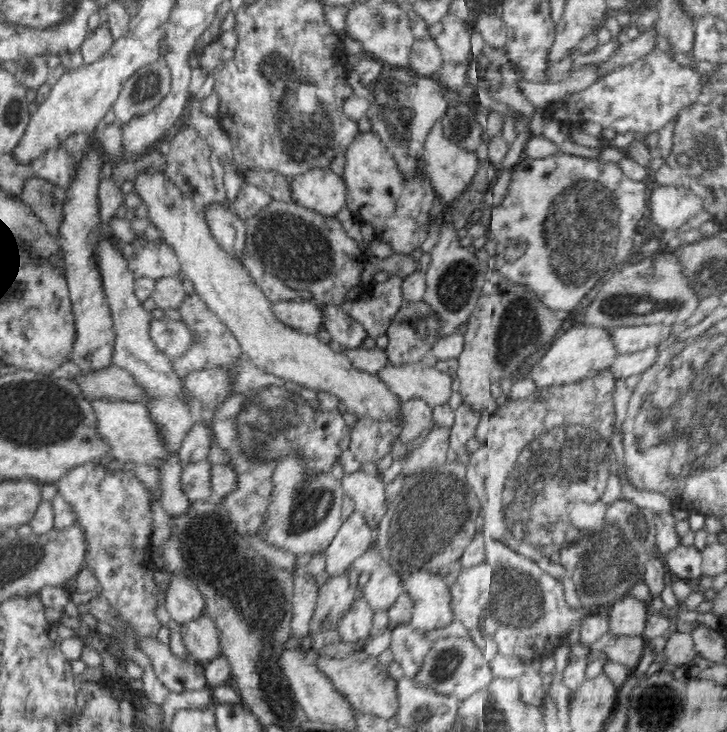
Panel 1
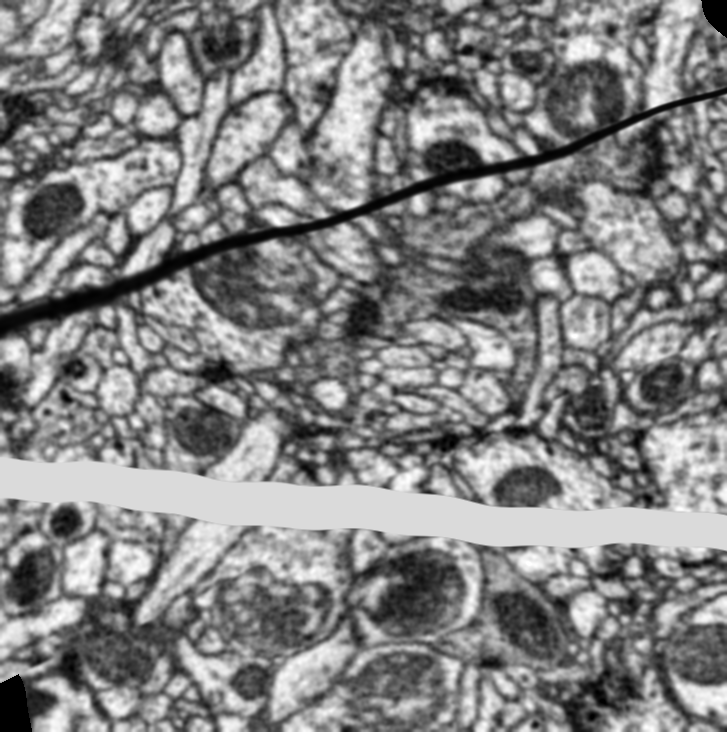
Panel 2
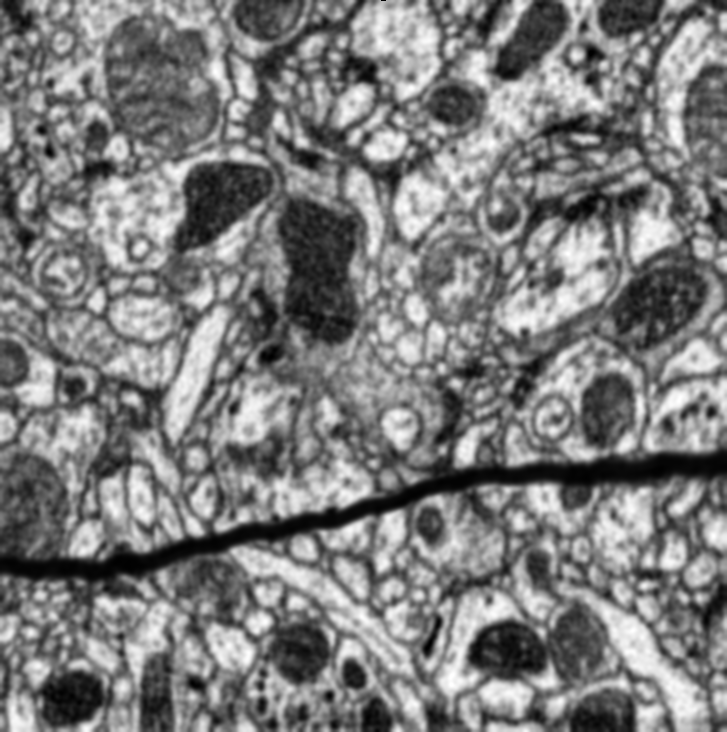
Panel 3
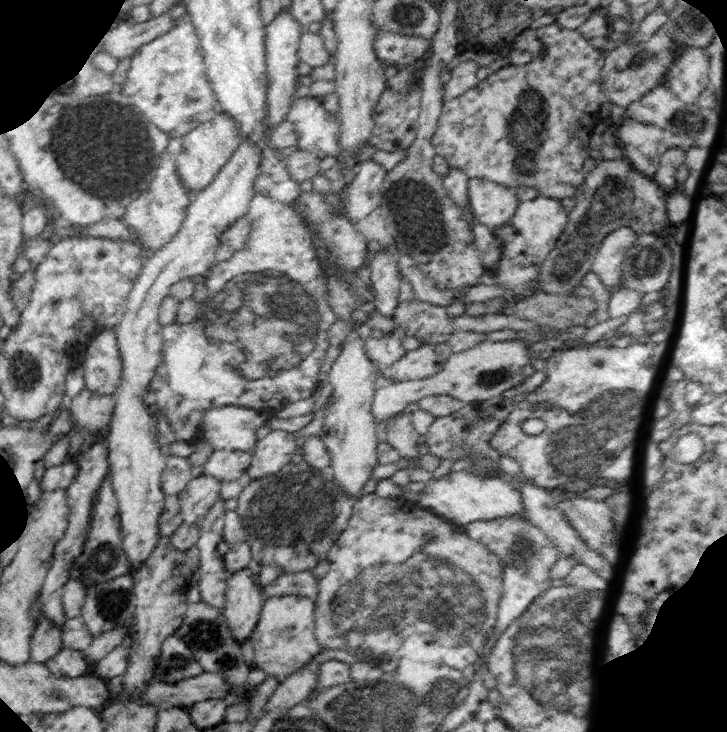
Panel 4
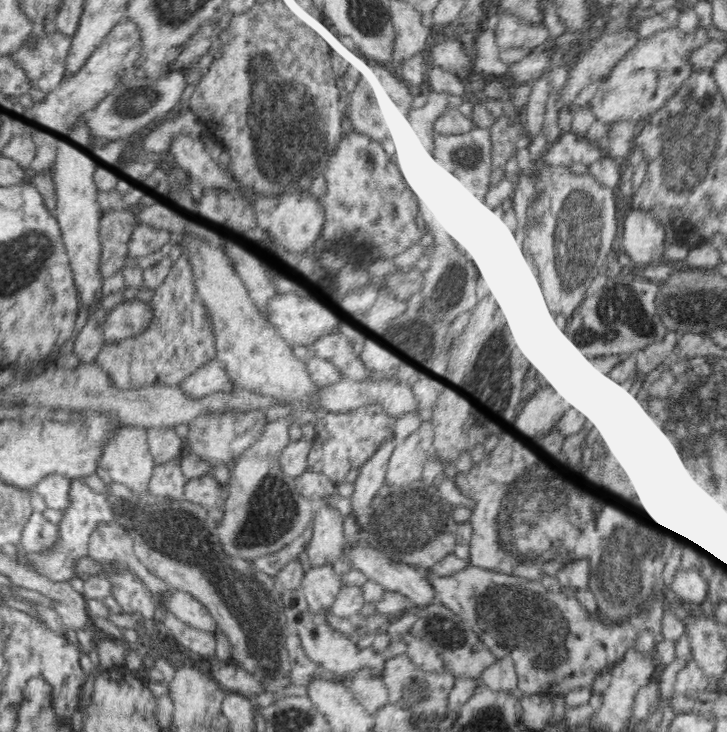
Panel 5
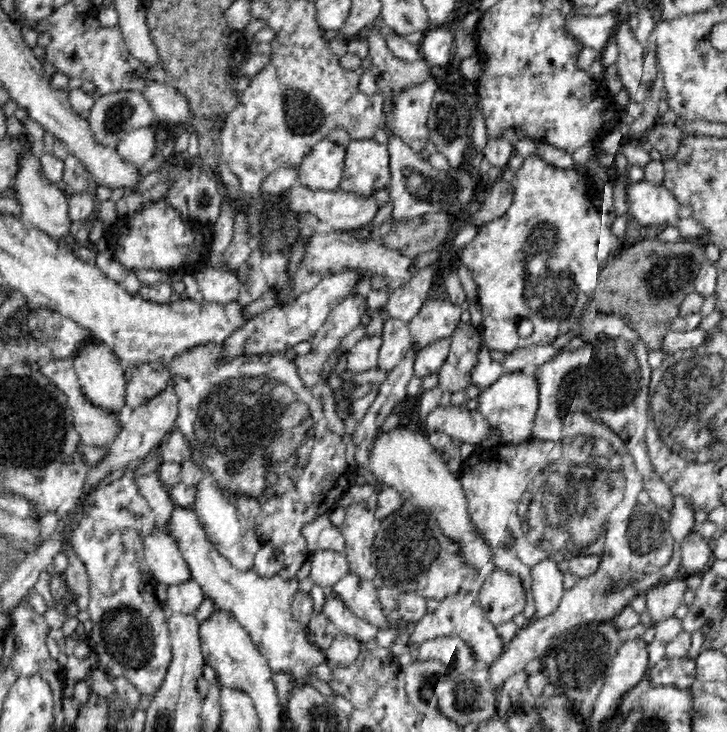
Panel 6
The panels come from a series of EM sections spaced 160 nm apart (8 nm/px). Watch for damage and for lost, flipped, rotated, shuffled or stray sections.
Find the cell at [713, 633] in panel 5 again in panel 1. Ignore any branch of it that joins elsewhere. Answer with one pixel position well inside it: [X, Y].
[711, 646]

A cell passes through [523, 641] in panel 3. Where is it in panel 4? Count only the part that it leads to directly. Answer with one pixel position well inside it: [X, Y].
[283, 641]

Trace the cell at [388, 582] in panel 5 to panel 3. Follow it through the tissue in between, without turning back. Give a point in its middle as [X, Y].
[507, 698]

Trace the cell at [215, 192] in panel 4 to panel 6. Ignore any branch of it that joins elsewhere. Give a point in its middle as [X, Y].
[263, 605]

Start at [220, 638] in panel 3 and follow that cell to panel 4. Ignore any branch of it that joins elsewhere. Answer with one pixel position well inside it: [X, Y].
[13, 610]

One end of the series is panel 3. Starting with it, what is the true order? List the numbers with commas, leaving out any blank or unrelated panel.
3, 2, 6, 4, 1, 5

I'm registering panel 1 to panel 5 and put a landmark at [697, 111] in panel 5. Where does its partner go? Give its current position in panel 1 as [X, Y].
[696, 123]

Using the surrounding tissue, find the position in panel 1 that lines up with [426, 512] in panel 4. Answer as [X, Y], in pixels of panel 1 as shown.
[511, 405]

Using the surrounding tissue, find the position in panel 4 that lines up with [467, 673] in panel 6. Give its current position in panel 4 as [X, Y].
[202, 665]

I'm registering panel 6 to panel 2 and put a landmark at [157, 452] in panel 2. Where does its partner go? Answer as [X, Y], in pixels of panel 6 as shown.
[425, 605]

